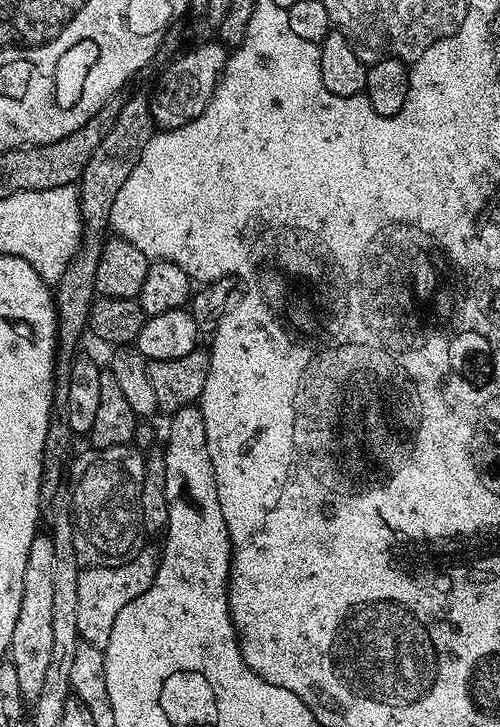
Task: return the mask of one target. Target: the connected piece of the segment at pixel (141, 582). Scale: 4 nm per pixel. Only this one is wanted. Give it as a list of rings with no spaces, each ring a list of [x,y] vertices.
[[[137,551],[132,559],[122,566],[109,568],[81,567],[78,574],[78,630],[83,643],[92,644],[95,648],[103,648],[110,638],[110,629],[114,626],[114,618],[118,618],[122,606],[126,602],[134,602],[148,587],[156,576],[158,556],[154,551]]]

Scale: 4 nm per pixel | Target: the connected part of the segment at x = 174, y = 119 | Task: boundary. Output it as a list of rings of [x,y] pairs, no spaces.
[[[212,38],[209,44],[200,44],[186,52],[177,55],[165,67],[169,68],[161,74],[156,84],[156,93],[151,93],[152,116],[156,119],[157,129],[181,128],[186,126],[186,122],[198,118],[202,110],[206,110],[216,89],[216,81],[220,79],[230,55],[229,49],[216,38]]]

